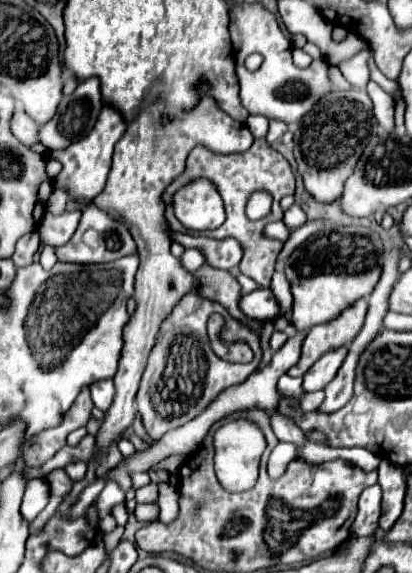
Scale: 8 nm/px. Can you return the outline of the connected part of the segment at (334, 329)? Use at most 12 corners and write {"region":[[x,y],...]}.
{"region":[[366,299],[338,319],[312,327],[288,375],[306,373],[328,349],[352,341],[364,325]]}

